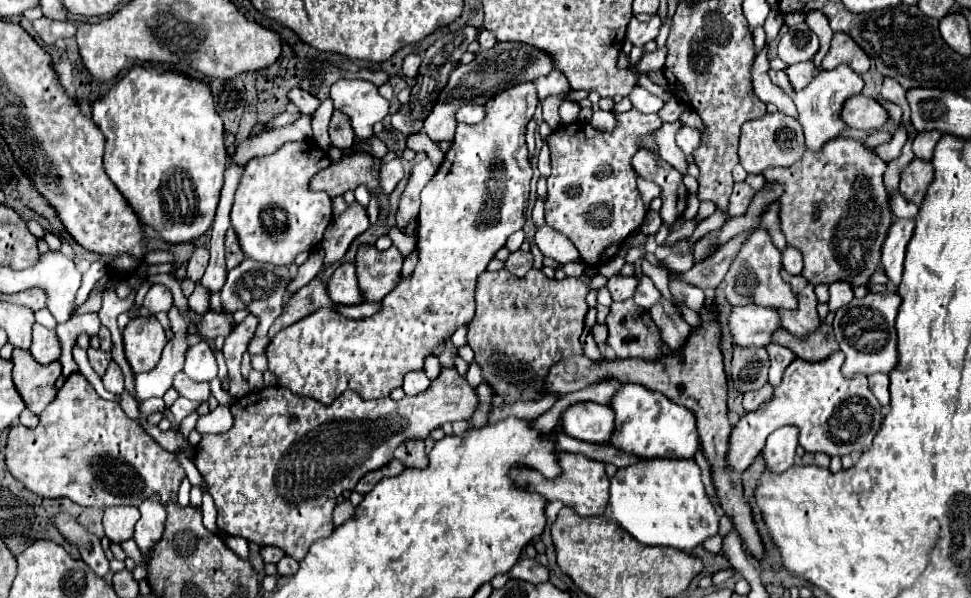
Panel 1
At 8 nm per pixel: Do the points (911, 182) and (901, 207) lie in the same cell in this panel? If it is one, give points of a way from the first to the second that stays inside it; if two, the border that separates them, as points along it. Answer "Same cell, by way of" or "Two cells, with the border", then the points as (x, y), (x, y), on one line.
Two cells, with the border (899, 189), (899, 191), (910, 202), (913, 202), (914, 204), (916, 204), (916, 206), (919, 207)

